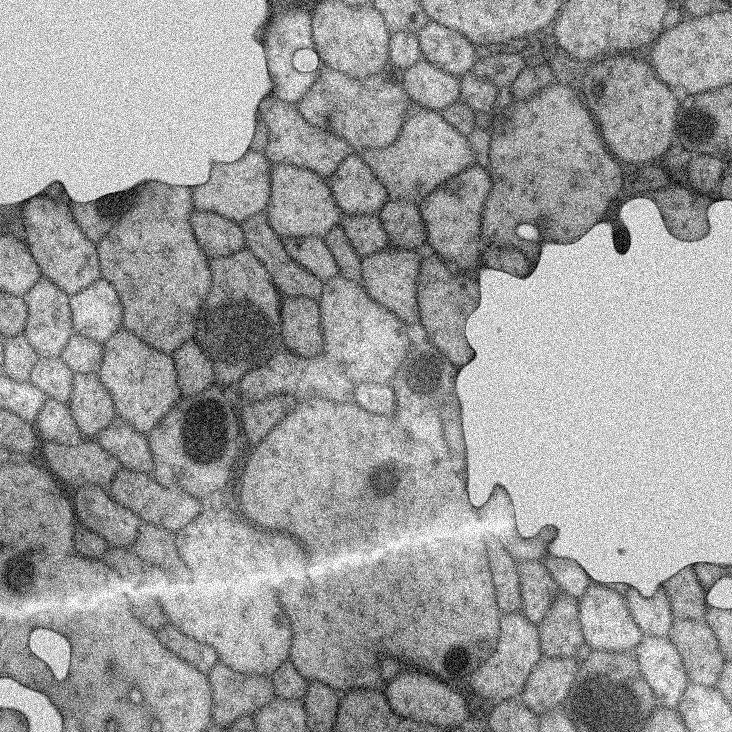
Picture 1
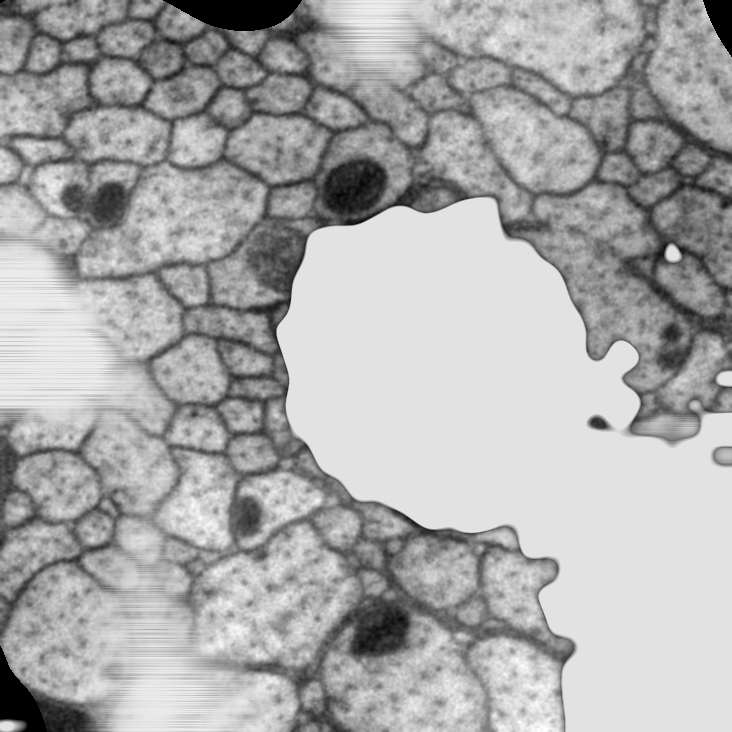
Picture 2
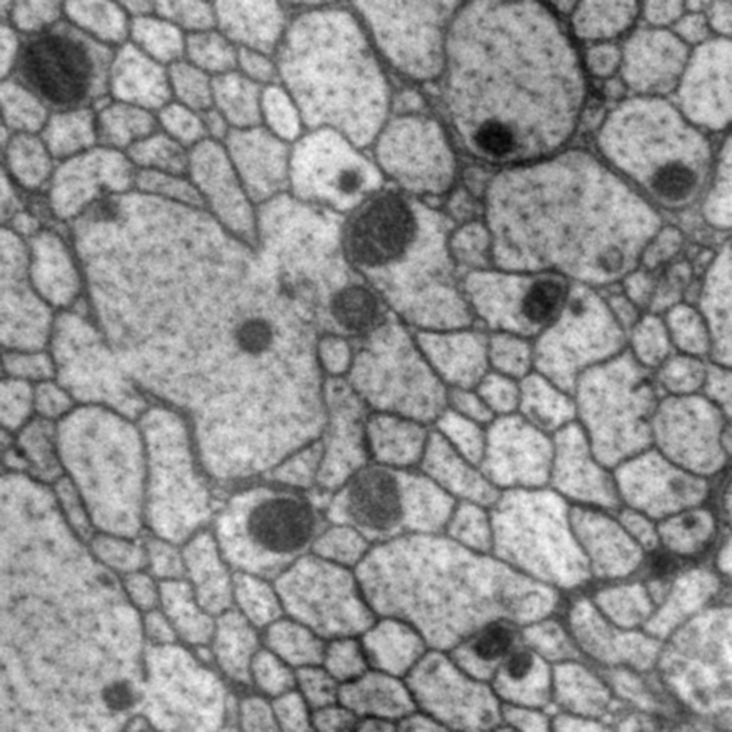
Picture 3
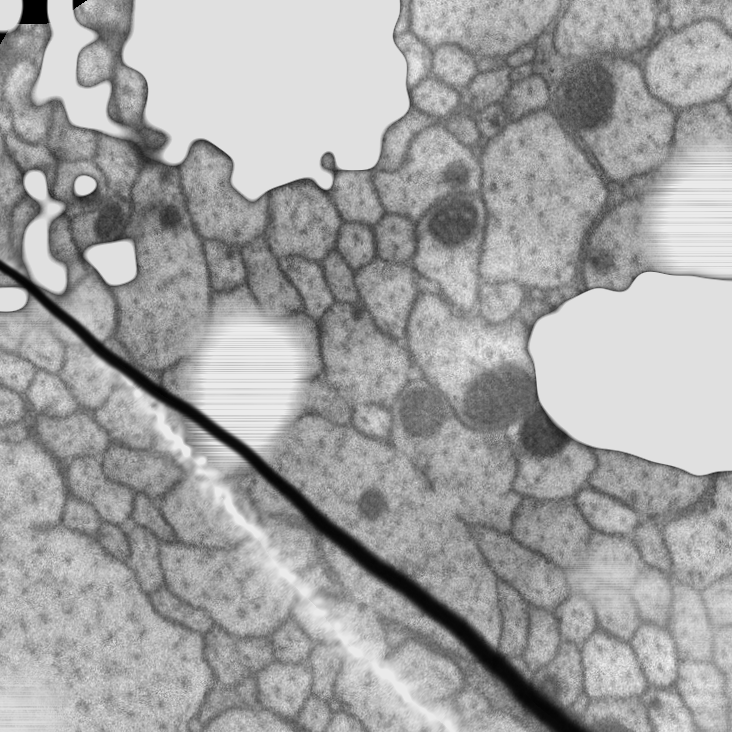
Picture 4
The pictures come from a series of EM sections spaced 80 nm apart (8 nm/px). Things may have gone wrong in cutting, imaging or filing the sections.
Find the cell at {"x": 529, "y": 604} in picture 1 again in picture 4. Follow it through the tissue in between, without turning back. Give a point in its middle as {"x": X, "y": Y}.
{"x": 542, "y": 638}

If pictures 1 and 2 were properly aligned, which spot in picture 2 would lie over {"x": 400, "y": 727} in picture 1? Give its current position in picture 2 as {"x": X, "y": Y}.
{"x": 710, "y": 251}

